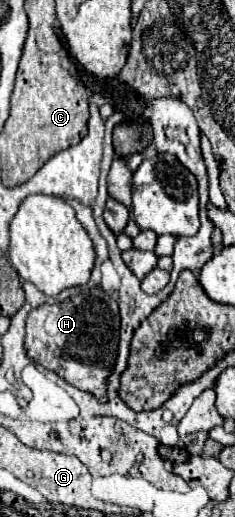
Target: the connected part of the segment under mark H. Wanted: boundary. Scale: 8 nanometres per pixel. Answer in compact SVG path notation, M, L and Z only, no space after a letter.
M100 287L88 295L76 295L64 303L42 305L30 311L26 319L26 349L34 363L58 373L70 385L106 399L106 377L112 371L118 345L118 303Z

